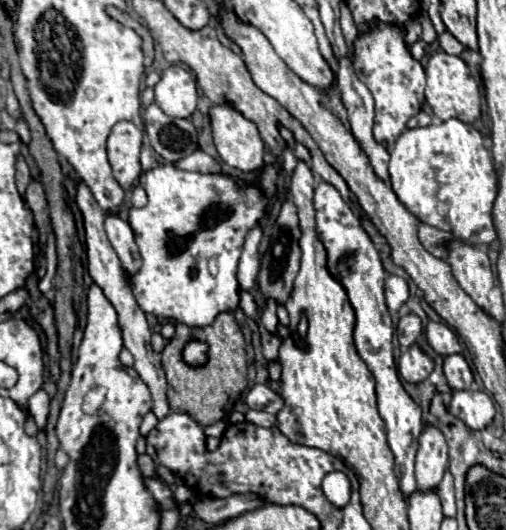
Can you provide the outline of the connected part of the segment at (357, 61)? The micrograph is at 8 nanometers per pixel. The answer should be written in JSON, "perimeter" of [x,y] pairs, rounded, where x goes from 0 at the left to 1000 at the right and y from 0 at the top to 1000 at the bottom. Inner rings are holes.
{"perimeter":[[[751,36],[735,40],[739,47],[723,58],[708,58],[700,77],[700,130],[731,168],[743,191],[743,225],[739,225],[739,262],[755,270],[767,285],[783,270],[783,258],[802,243],[810,221],[830,213],[838,194],[842,138],[830,115],[822,115],[802,85],[802,55],[787,43],[759,43]]]}

